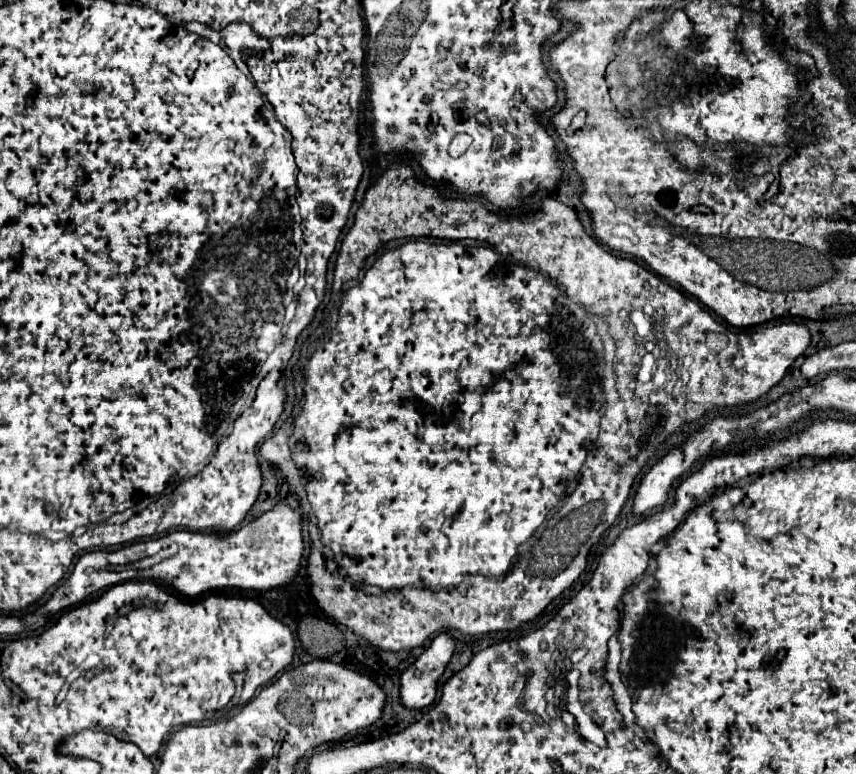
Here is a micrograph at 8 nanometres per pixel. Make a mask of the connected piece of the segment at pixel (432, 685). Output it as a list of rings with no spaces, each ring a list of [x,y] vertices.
[[[437,634],[429,648],[401,674],[401,702],[407,708],[427,708],[437,696],[439,676],[455,650],[453,636]]]

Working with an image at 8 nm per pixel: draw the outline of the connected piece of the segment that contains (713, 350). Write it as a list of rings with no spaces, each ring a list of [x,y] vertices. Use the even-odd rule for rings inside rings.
[[[402,158],[402,159],[400,159],[400,160],[396,160],[396,161],[394,161],[394,162],[393,162],[393,163],[392,163],[392,164],[391,164],[391,165],[390,165],[390,166],[389,166],[389,170],[387,170],[387,172],[385,172],[385,174],[383,174],[383,176],[381,176],[381,178],[379,178],[379,180],[377,180],[377,184],[375,184],[375,186],[371,186],[371,188],[369,188],[369,190],[367,190],[367,194],[365,194],[365,198],[363,198],[363,202],[361,202],[361,206],[359,206],[359,210],[357,210],[357,214],[355,214],[355,224],[353,224],[353,226],[351,226],[351,230],[349,230],[349,232],[347,232],[347,236],[345,236],[345,238],[343,238],[343,242],[341,242],[341,248],[339,248],[339,254],[337,254],[337,264],[335,264],[335,282],[333,282],[333,292],[334,292],[334,295],[333,295],[333,298],[332,298],[332,299],[331,299],[331,301],[330,301],[330,303],[329,303],[329,304],[328,304],[328,306],[327,306],[327,308],[326,308],[326,311],[327,311],[327,313],[330,313],[330,312],[331,312],[331,311],[332,311],[332,310],[334,310],[334,309],[336,309],[336,302],[337,302],[337,301],[338,301],[338,300],[339,300],[339,296],[341,296],[341,286],[343,286],[343,284],[345,284],[345,282],[351,282],[351,280],[357,280],[357,276],[359,276],[359,270],[361,270],[361,268],[363,268],[363,266],[365,266],[365,260],[367,260],[367,258],[369,258],[369,256],[371,256],[371,254],[375,254],[375,252],[377,252],[377,250],[379,250],[379,248],[381,248],[381,246],[385,246],[385,244],[387,244],[387,242],[389,242],[389,240],[399,240],[399,238],[447,238],[447,240],[453,240],[453,242],[429,242],[429,240],[411,240],[411,242],[407,242],[407,244],[403,244],[403,246],[399,246],[399,248],[393,248],[393,250],[387,250],[387,252],[383,252],[383,254],[381,254],[381,256],[379,256],[379,258],[377,258],[377,260],[375,260],[375,264],[373,264],[373,266],[371,266],[371,268],[369,268],[369,270],[367,270],[367,272],[365,272],[365,276],[363,276],[363,280],[361,280],[361,282],[359,282],[359,284],[357,284],[357,286],[353,286],[353,288],[349,288],[349,290],[347,290],[347,292],[345,292],[345,298],[343,298],[343,304],[341,304],[341,308],[339,308],[339,322],[337,322],[337,326],[335,326],[335,330],[333,330],[333,332],[331,332],[331,338],[329,338],[329,340],[327,340],[327,342],[321,342],[321,344],[319,344],[319,346],[317,346],[317,350],[315,350],[315,354],[313,354],[313,356],[311,356],[311,360],[309,360],[309,364],[307,364],[307,378],[305,378],[305,402],[303,402],[303,410],[301,410],[301,414],[299,414],[299,418],[297,418],[297,420],[295,420],[295,432],[293,432],[293,436],[291,436],[291,424],[289,424],[289,422],[285,422],[285,424],[283,424],[283,426],[281,426],[281,430],[279,430],[279,432],[277,432],[277,434],[275,434],[275,436],[273,436],[273,438],[269,438],[269,440],[265,440],[265,442],[263,442],[263,446],[261,446],[261,456],[263,456],[263,458],[267,458],[267,460],[269,460],[269,462],[271,462],[271,464],[273,464],[273,466],[279,466],[279,464],[291,464],[291,452],[293,452],[293,460],[295,460],[295,464],[297,464],[297,468],[301,468],[301,470],[303,470],[303,474],[305,474],[305,480],[307,480],[307,482],[305,482],[305,490],[307,490],[307,496],[309,496],[309,502],[311,502],[311,506],[313,506],[313,512],[315,512],[315,516],[317,516],[317,520],[319,520],[319,530],[321,530],[321,542],[323,542],[323,544],[327,544],[327,546],[329,546],[329,548],[331,548],[331,550],[333,550],[333,554],[335,554],[335,560],[333,560],[333,558],[331,558],[331,554],[327,554],[327,546],[323,546],[323,544],[321,544],[321,542],[319,542],[319,532],[317,532],[317,528],[315,528],[315,518],[313,518],[313,516],[311,516],[311,522],[313,522],[313,532],[311,532],[311,540],[313,540],[313,548],[311,548],[311,556],[309,556],[309,560],[307,560],[307,562],[309,562],[309,564],[307,564],[307,574],[309,574],[309,580],[311,580],[311,594],[315,594],[315,600],[317,600],[317,604],[319,604],[319,608],[321,608],[321,610],[323,610],[323,612],[325,612],[325,614],[327,614],[327,616],[331,616],[331,618],[333,618],[333,620],[337,620],[337,622],[339,622],[339,624],[343,624],[343,626],[347,626],[347,628],[349,628],[349,630],[353,630],[353,632],[355,632],[355,634],[359,634],[359,636],[363,636],[363,638],[367,638],[367,640],[369,640],[369,642],[371,642],[371,644],[375,644],[375,646],[379,646],[379,648],[383,648],[383,650],[393,650],[393,652],[397,652],[397,650],[411,650],[411,648],[417,648],[417,646],[421,646],[421,644],[423,644],[423,642],[425,642],[425,640],[427,640],[427,638],[429,638],[429,636],[431,636],[431,634],[435,634],[435,632],[441,632],[441,630],[449,630],[449,628],[455,628],[455,630],[461,630],[461,632],[465,632],[465,634],[485,634],[485,632],[495,632],[495,630],[509,630],[509,628],[517,628],[517,626],[519,626],[519,624],[521,624],[521,622],[527,622],[527,620],[533,620],[533,618],[535,618],[535,616],[539,616],[539,612],[541,612],[541,610],[543,610],[543,608],[545,608],[545,606],[547,606],[547,604],[549,604],[549,602],[547,602],[547,600],[535,600],[535,598],[529,598],[529,600],[527,600],[527,572],[525,572],[525,568],[511,568],[511,564],[513,564],[513,558],[515,558],[515,554],[517,554],[517,546],[519,546],[519,544],[523,544],[523,542],[527,542],[527,540],[529,540],[529,538],[531,538],[531,536],[533,536],[533,532],[535,532],[535,530],[537,530],[537,528],[539,528],[539,524],[543,524],[543,520],[545,520],[545,518],[547,518],[547,514],[549,514],[549,512],[553,512],[553,510],[555,510],[555,508],[557,508],[557,506],[559,506],[559,504],[561,504],[561,500],[563,500],[563,498],[565,498],[565,488],[567,488],[567,486],[569,486],[569,484],[571,484],[571,482],[573,482],[573,480],[577,480],[577,474],[579,474],[579,470],[581,470],[581,466],[583,466],[583,462],[585,462],[585,468],[583,468],[583,472],[581,472],[581,482],[579,482],[579,486],[577,486],[577,488],[575,488],[575,492],[573,492],[573,494],[569,494],[569,496],[567,496],[567,498],[565,498],[565,502],[563,502],[563,506],[561,506],[561,508],[559,508],[559,512],[557,512],[557,514],[559,514],[559,516],[565,516],[565,514],[569,514],[569,512],[571,512],[571,510],[575,510],[575,508],[579,508],[579,506],[583,506],[583,504],[589,504],[589,502],[603,502],[603,504],[605,504],[605,510],[603,510],[603,512],[607,512],[607,510],[609,510],[609,508],[611,508],[611,506],[613,506],[613,504],[615,504],[615,510],[617,510],[617,512],[615,512],[615,514],[601,514],[601,518],[603,518],[603,516],[615,516],[615,518],[617,518],[617,516],[619,516],[619,512],[621,512],[621,508],[623,508],[623,504],[625,504],[625,500],[627,500],[627,496],[629,496],[629,492],[631,492],[631,484],[633,484],[633,480],[635,480],[635,476],[637,476],[637,474],[639,474],[639,472],[641,472],[641,468],[643,468],[643,466],[645,466],[645,464],[647,464],[647,460],[649,460],[649,458],[651,458],[651,456],[653,456],[653,454],[655,454],[655,450],[657,450],[657,448],[659,448],[659,444],[661,444],[661,442],[665,442],[665,438],[667,438],[667,436],[669,436],[669,434],[673,434],[673,432],[677,432],[677,430],[681,430],[681,428],[683,428],[683,426],[685,426],[685,424],[691,424],[691,422],[693,422],[693,420],[697,420],[697,418],[701,418],[701,416],[703,416],[703,414],[707,414],[707,412],[709,412],[709,410],[715,410],[715,408],[721,408],[721,406],[737,406],[737,404],[745,404],[745,402],[753,402],[753,400],[757,400],[757,398],[759,398],[759,396],[763,396],[763,394],[765,394],[765,392],[767,392],[767,390],[771,390],[771,388],[773,388],[773,386],[775,386],[775,384],[777,384],[777,382],[779,382],[779,380],[781,380],[781,378],[783,378],[783,376],[785,376],[785,372],[787,372],[787,368],[789,368],[789,366],[791,366],[791,364],[793,364],[793,362],[795,362],[795,360],[797,360],[797,358],[799,358],[799,356],[801,356],[801,354],[803,354],[803,352],[805,352],[805,350],[807,350],[807,346],[809,346],[809,342],[811,342],[811,334],[809,334],[809,330],[807,330],[807,326],[805,326],[805,324],[803,324],[803,322],[797,322],[797,320],[781,320],[781,322],[773,322],[773,324],[765,324],[765,326],[759,326],[759,328],[751,328],[751,330],[739,330],[739,328],[729,328],[729,326],[727,326],[727,324],[725,324],[725,326],[723,326],[723,324],[721,324],[721,322],[717,322],[717,320],[715,320],[715,318],[713,318],[713,316],[711,316],[711,314],[709,314],[709,312],[707,312],[707,310],[705,310],[705,308],[703,308],[703,306],[701,306],[701,304],[699,304],[699,302],[697,302],[697,300],[695,300],[695,298],[691,298],[691,296],[685,296],[685,294],[681,294],[681,292],[679,292],[679,290],[677,290],[677,288],[673,288],[673,286],[671,286],[671,284],[667,284],[667,282],[665,282],[665,280],[661,280],[661,278],[659,278],[659,276],[655,276],[655,274],[653,274],[653,272],[651,272],[651,270],[647,270],[647,268],[645,268],[645,266],[641,266],[641,264],[637,264],[637,262],[633,262],[633,260],[629,260],[629,258],[619,258],[619,256],[615,256],[615,254],[613,254],[613,252],[609,252],[609,250],[605,250],[605,248],[603,248],[603,246],[599,246],[599,244],[597,244],[597,242],[595,242],[595,238],[591,238],[591,236],[589,236],[589,234],[587,234],[587,232],[585,232],[585,228],[583,228],[583,224],[581,224],[581,222],[579,222],[579,218],[577,218],[577,212],[575,212],[575,210],[573,210],[573,208],[569,208],[569,206],[565,206],[565,204],[561,204],[561,202],[557,202],[557,200],[553,200],[553,198],[547,198],[547,200],[543,200],[543,210],[541,210],[541,212],[539,212],[539,214],[531,214],[531,216],[525,216],[525,218],[511,218],[511,216],[497,216],[497,214],[491,214],[491,212],[485,212],[485,208],[483,208],[483,204],[481,204],[481,202],[479,202],[479,200],[475,200],[475,198],[443,198],[443,196],[439,196],[439,192],[437,192],[437,190],[435,190],[435,188],[433,188],[433,186],[425,186],[425,184],[421,184],[421,182],[419,182],[419,180],[417,180],[417,178],[415,178],[415,174],[413,174],[413,170],[411,170],[411,166],[410,166],[410,164],[409,164],[409,162],[405,162],[405,161],[407,161],[407,160],[406,160],[406,159],[403,159],[403,158]],[[465,238],[471,238],[471,240],[479,240],[479,242],[485,242],[485,244],[489,244],[489,246],[495,246],[495,250],[499,250],[499,252],[501,252],[501,254],[503,254],[503,256],[501,256],[501,254],[499,254],[499,252],[495,252],[495,250],[493,250],[493,248],[489,248],[489,246],[481,246],[481,244],[465,244],[465,242],[457,242],[457,240],[465,240]],[[579,306],[580,306],[580,307],[582,307],[582,308],[584,308],[584,306],[585,306],[585,308],[587,308],[587,310],[589,310],[589,312],[593,312],[593,314],[597,314],[597,316],[599,316],[599,318],[603,318],[603,320],[605,320],[605,322],[607,322],[607,324],[609,324],[609,330],[610,330],[610,332],[613,332],[613,334],[617,334],[617,332],[615,332],[615,330],[621,330],[621,328],[623,328],[623,342],[615,342],[615,346],[617,346],[617,350],[615,350],[615,358],[613,358],[613,366],[615,366],[615,370],[617,370],[617,372],[615,372],[615,374],[617,374],[617,392],[619,392],[619,400],[621,400],[621,408],[623,408],[623,418],[621,418],[621,420],[619,420],[619,422],[613,422],[613,418],[609,418],[609,416],[605,416],[605,418],[603,418],[603,422],[601,422],[601,432],[599,432],[599,420],[601,420],[601,412],[599,412],[599,410],[597,410],[597,406],[595,406],[595,400],[599,400],[599,402],[601,402],[601,404],[603,404],[603,392],[601,392],[601,386],[599,386],[599,384],[597,384],[597,380],[599,380],[599,374],[597,374],[597,358],[599,358],[599,354],[603,354],[603,344],[601,344],[601,340],[599,340],[599,338],[597,338],[597,334],[595,334],[595,330],[593,330],[593,328],[591,328],[591,326],[589,326],[589,324],[591,324],[591,320],[589,320],[589,314],[587,314],[587,312],[583,312],[583,310],[581,310],[581,308],[579,308]],[[635,310],[637,310],[637,314],[641,314],[641,318],[645,318],[645,320],[643,320],[643,324],[641,324],[641,326],[645,326],[645,328],[639,328],[639,330],[637,330],[637,328],[633,328],[633,326],[631,326],[631,324],[629,324],[629,322],[627,322],[627,320],[631,320],[631,322],[635,322]],[[571,316],[575,316],[575,318],[577,318],[577,320],[579,320],[579,324],[581,324],[581,326],[579,326],[579,330],[577,330],[577,326],[575,326],[575,328],[571,328],[571,326],[569,326],[569,324],[567,324],[567,320],[571,320]],[[469,574],[483,574],[483,576],[499,576],[499,578],[471,578],[471,582],[467,582],[467,584],[465,584],[465,586],[461,586],[461,588],[455,588],[455,586],[459,586],[459,584],[463,584],[463,580],[465,580],[465,578],[467,578],[467,576],[469,576]],[[347,576],[349,576],[349,578],[351,578],[351,580],[353,580],[353,582],[355,582],[355,584],[359,584],[359,586],[361,586],[361,584],[373,584],[373,586],[379,586],[379,588],[381,588],[381,590],[389,590],[389,592],[383,592],[383,594],[381,594],[381,596],[367,596],[367,594],[365,594],[365,592],[363,592],[363,590],[361,590],[361,588],[357,588],[357,586],[355,586],[355,584],[353,584],[353,582],[351,582],[351,580],[347,580]]]

